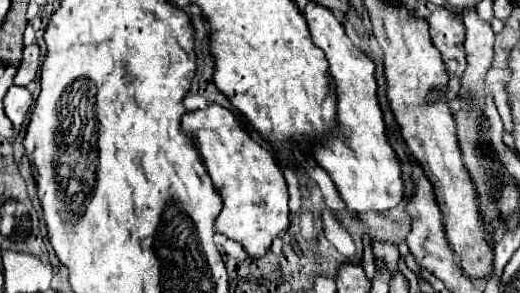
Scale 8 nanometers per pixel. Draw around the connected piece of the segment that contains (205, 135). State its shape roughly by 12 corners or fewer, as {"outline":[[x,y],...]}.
{"outline":[[216,103],[184,113],[214,189],[216,231],[250,257],[288,229],[272,151]]}

